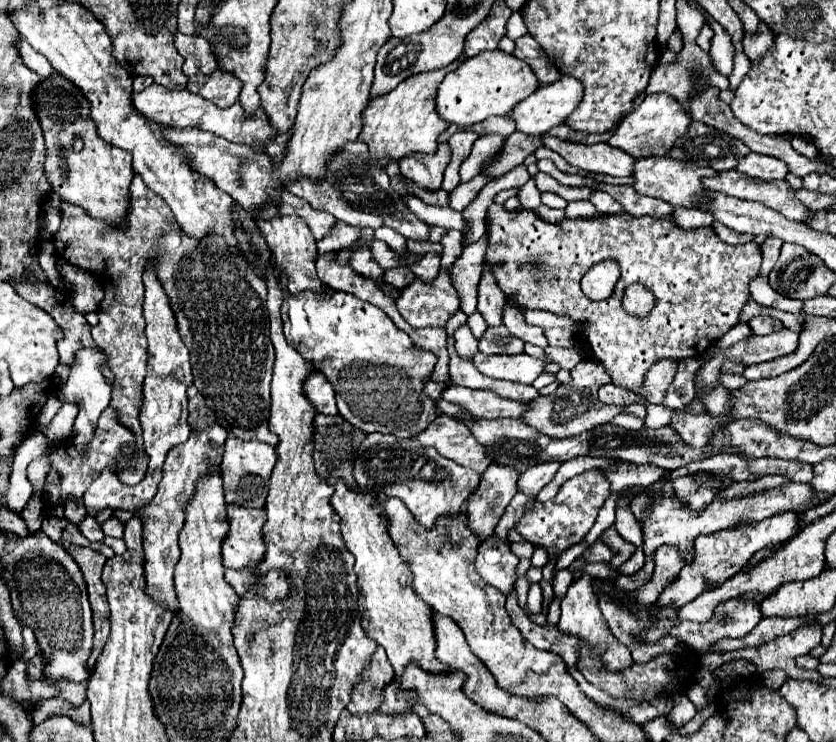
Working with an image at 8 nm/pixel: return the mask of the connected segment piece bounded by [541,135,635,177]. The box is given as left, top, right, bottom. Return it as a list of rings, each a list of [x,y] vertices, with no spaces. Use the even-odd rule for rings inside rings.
[[[541,135],[543,143],[557,151],[569,165],[593,171],[593,173],[605,173],[613,177],[629,177],[633,173],[635,157],[629,157],[629,153],[611,147],[609,143],[595,143],[595,145],[581,145],[581,143],[569,143],[557,137]]]

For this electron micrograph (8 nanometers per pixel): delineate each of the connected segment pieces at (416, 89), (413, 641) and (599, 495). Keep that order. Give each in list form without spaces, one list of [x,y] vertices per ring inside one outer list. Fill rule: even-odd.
[[[461,55],[453,65],[447,65],[445,69],[435,69],[429,73],[417,73],[415,77],[407,77],[389,93],[389,97],[375,97],[369,101],[365,113],[363,113],[363,129],[359,139],[363,139],[369,145],[371,159],[377,161],[379,167],[385,167],[389,159],[399,161],[401,157],[409,153],[433,153],[437,149],[437,135],[447,129],[447,121],[441,121],[437,117],[437,85],[441,79],[455,67],[459,67],[465,61],[465,55]]]
[[[345,481],[335,483],[335,493],[331,497],[331,507],[341,517],[341,533],[347,549],[355,555],[355,573],[357,589],[361,593],[361,627],[367,637],[373,637],[385,651],[395,669],[403,673],[403,667],[409,661],[421,665],[421,669],[439,673],[449,671],[443,663],[437,661],[433,653],[433,625],[431,611],[413,591],[413,573],[409,565],[401,559],[395,543],[387,535],[387,527],[381,521],[381,509],[375,507],[371,493],[353,493]]]
[[[601,469],[585,471],[583,475],[571,477],[569,481],[565,481],[553,499],[549,499],[545,503],[535,501],[533,509],[521,517],[521,521],[517,523],[515,529],[529,543],[543,547],[547,551],[549,559],[555,559],[563,551],[567,551],[569,547],[573,547],[585,539],[585,535],[593,527],[597,513],[607,497],[609,497],[609,481],[605,481],[605,475],[601,473]]]

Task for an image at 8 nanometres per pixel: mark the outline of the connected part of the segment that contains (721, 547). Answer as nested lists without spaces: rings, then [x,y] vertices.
[[[787,511],[787,513],[779,513],[779,515],[773,515],[769,519],[763,519],[763,521],[757,521],[757,523],[747,523],[739,529],[731,529],[731,531],[719,531],[719,533],[713,533],[711,537],[709,535],[701,535],[695,539],[695,559],[693,559],[693,565],[685,565],[677,579],[673,583],[669,583],[657,597],[657,601],[653,603],[653,611],[657,609],[663,609],[663,607],[673,607],[673,609],[679,609],[681,605],[693,601],[697,595],[721,585],[721,581],[733,577],[735,573],[739,573],[739,569],[751,559],[751,555],[763,547],[769,547],[769,545],[775,545],[775,543],[781,543],[781,541],[787,541],[791,537],[797,535],[797,529],[799,529],[799,513],[795,511]]]

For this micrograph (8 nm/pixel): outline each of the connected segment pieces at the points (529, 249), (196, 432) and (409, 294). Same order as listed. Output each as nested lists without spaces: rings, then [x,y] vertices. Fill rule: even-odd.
[[[493,203],[487,209],[489,235],[485,263],[489,263],[491,273],[497,281],[497,287],[505,293],[507,301],[521,305],[521,309],[539,309],[555,315],[563,315],[581,325],[583,337],[579,337],[581,347],[589,353],[589,359],[597,361],[611,375],[613,385],[637,391],[645,373],[653,361],[673,359],[681,361],[687,357],[701,355],[723,337],[733,325],[739,323],[739,313],[749,301],[749,281],[759,275],[761,251],[755,243],[745,245],[727,245],[723,243],[711,227],[699,227],[693,231],[679,229],[671,217],[653,219],[653,217],[631,217],[629,213],[601,215],[599,219],[565,219],[561,223],[541,221],[533,211],[507,211],[503,205]],[[613,259],[621,269],[621,277],[615,285],[615,291],[605,301],[591,301],[581,291],[581,277],[597,265],[599,261]],[[643,283],[657,297],[657,305],[651,311],[651,323],[631,317],[621,309],[621,297],[625,285]]]
[[[189,385],[187,389],[189,397],[189,425],[191,425],[191,437],[175,445],[163,463],[163,479],[157,487],[157,493],[149,505],[143,505],[141,509],[135,509],[135,515],[143,519],[143,547],[145,547],[145,583],[147,591],[155,601],[163,601],[167,609],[173,613],[177,611],[177,599],[173,591],[173,567],[179,561],[179,545],[177,545],[177,535],[183,527],[183,505],[187,499],[193,495],[193,483],[207,471],[207,467],[217,461],[221,463],[223,455],[223,443],[227,439],[227,431],[217,423],[215,415],[209,411],[205,405],[205,399],[197,391],[195,385]],[[211,441],[215,441],[219,447],[213,449]]]
[[[441,269],[433,281],[415,277],[395,301],[397,311],[413,329],[445,327],[451,315],[459,311],[459,303],[449,269]]]

